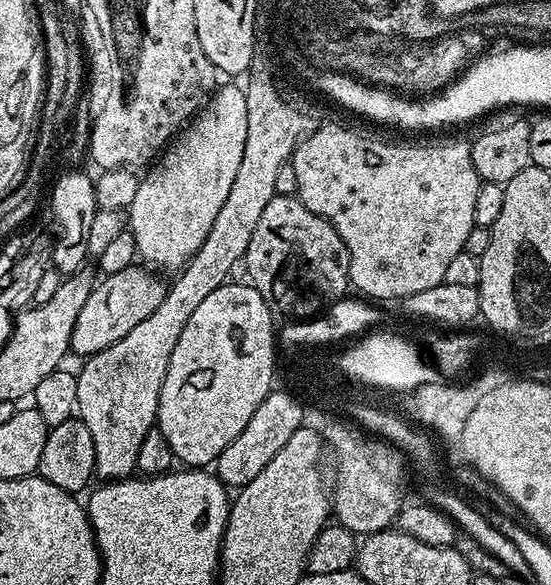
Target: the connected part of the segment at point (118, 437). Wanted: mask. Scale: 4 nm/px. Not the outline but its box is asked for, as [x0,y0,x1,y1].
[76,65,318,480]

